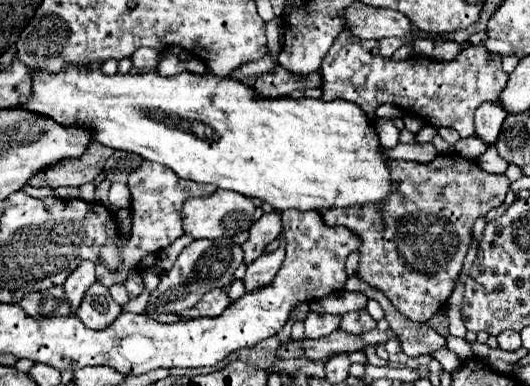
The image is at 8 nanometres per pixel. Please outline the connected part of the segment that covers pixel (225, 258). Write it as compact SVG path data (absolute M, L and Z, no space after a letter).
M201 239L201 241L193 241L189 247L185 247L175 265L163 273L161 283L157 285L157 289L149 295L149 303L145 307L145 315L149 311L157 311L157 313L181 313L191 309L197 301L201 301L201 297L215 289L215 287L227 287L233 281L235 269L241 265L243 261L243 249L233 243L231 239L217 239L217 241L209 241L209 239Z

